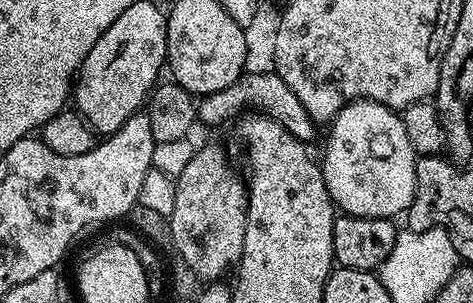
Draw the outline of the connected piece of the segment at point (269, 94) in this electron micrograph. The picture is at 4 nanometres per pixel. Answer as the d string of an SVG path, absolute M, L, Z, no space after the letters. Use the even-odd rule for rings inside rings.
M274 70L267 72L251 72L239 77L223 90L217 90L213 94L202 97L197 104L197 120L202 124L227 124L231 119L242 117L247 113L262 114L268 116L271 120L279 121L289 134L293 134L298 140L311 142L315 136L317 121L301 106L297 99L297 94L285 86L283 79L277 75ZM235 116L235 117L234 117Z

